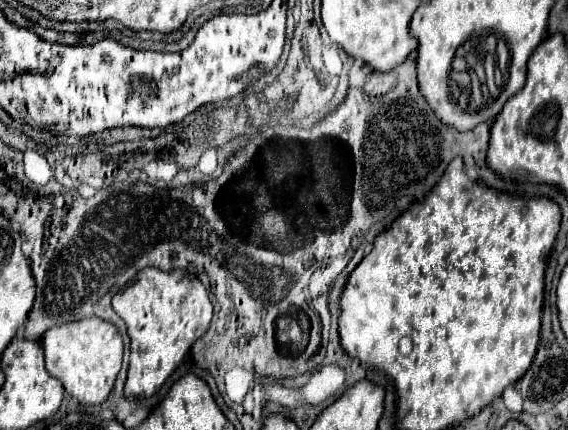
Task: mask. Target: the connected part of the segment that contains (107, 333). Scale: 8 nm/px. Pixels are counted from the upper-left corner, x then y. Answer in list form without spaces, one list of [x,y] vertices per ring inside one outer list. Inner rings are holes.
[[[91,316],[49,328],[43,336],[47,370],[61,380],[65,390],[79,404],[101,404],[107,400],[123,360],[123,338],[111,322]]]

